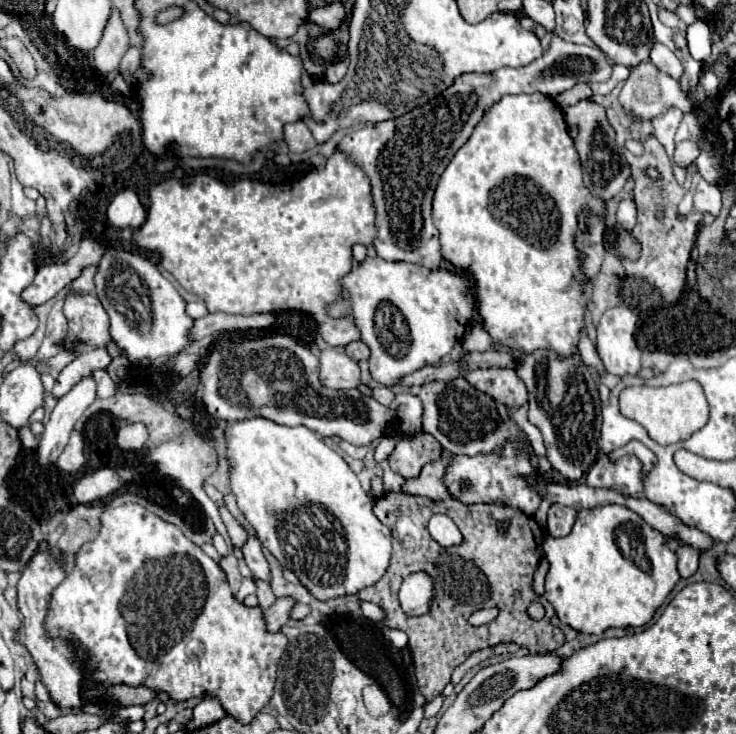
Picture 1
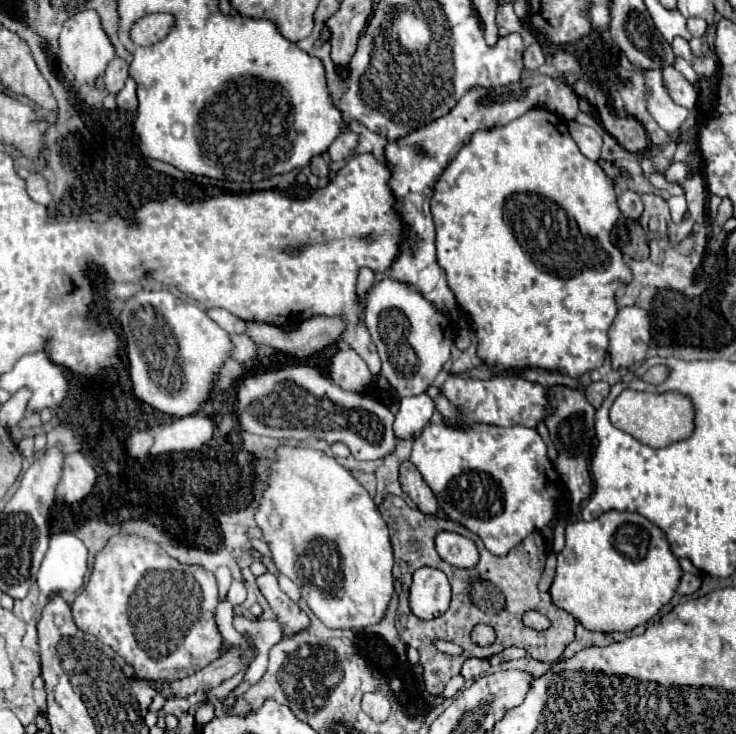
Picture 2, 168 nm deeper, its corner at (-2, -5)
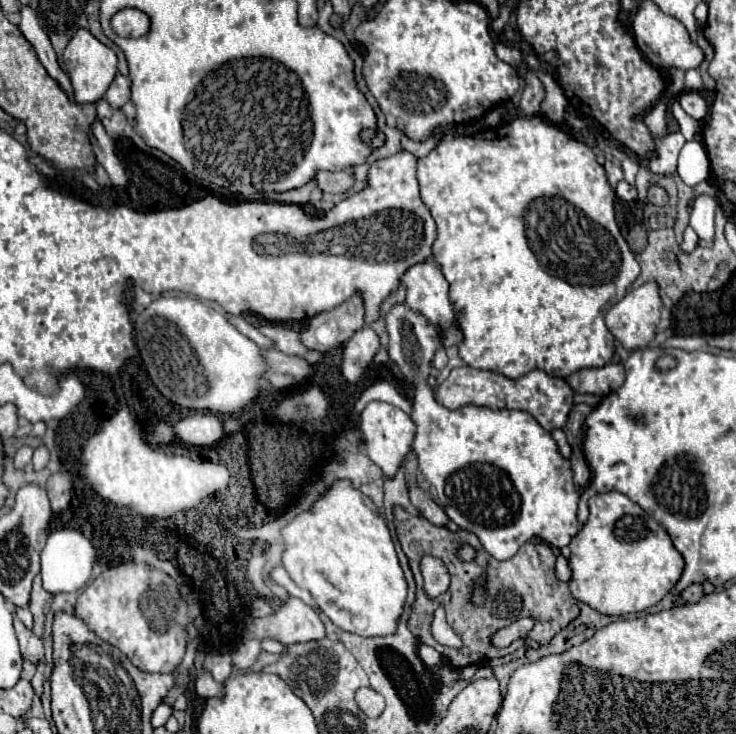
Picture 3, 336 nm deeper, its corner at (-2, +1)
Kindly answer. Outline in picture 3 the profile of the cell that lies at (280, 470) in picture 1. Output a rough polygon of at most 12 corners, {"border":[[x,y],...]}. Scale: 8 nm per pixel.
{"border":[[334,483],[282,535],[334,625],[396,633],[408,593],[386,521]]}

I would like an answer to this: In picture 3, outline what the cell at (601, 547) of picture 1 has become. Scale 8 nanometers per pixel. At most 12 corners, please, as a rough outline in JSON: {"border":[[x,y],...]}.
{"border":[[596,493],[570,541],[570,593],[646,611],[684,569],[666,529]]}

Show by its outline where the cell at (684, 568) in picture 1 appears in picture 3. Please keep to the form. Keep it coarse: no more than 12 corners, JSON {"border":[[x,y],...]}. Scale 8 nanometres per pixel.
{"border":[[690,585],[682,593],[684,603],[698,603],[704,597],[702,585]]}

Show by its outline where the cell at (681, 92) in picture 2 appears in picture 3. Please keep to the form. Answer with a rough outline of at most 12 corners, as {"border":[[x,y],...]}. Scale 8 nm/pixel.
{"border":[[694,91],[680,95],[680,105],[690,117],[702,121],[706,101]]}

